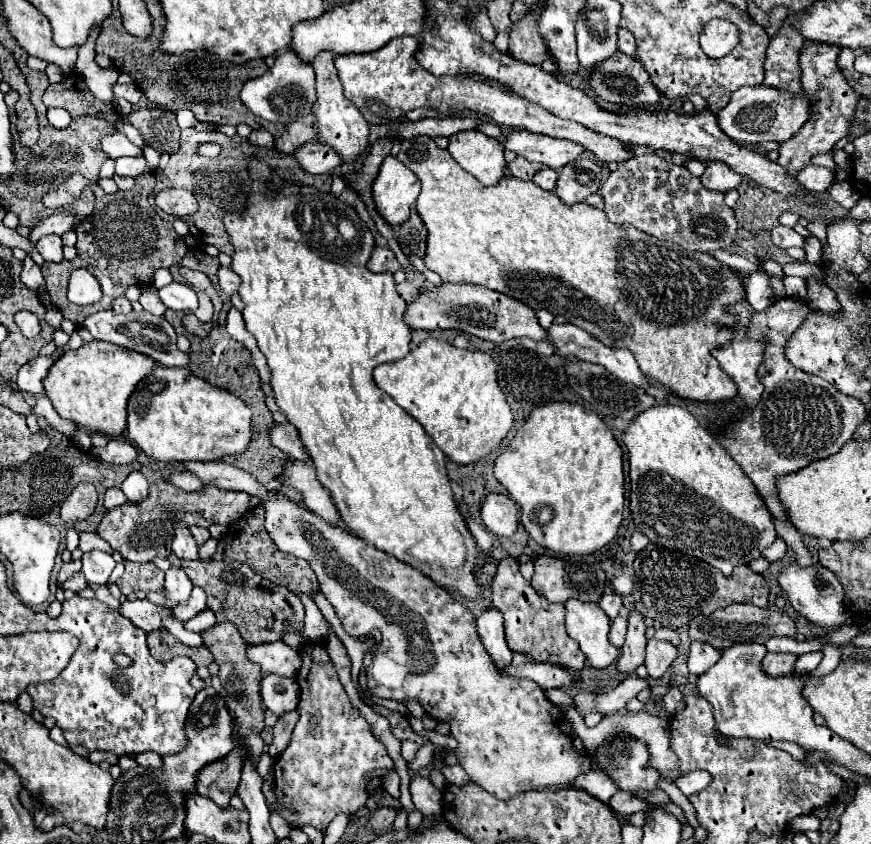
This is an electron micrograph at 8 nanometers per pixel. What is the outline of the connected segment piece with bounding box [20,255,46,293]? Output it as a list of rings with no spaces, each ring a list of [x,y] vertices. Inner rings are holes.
[[[30,255],[24,259],[24,269],[22,269],[20,279],[22,279],[22,283],[24,283],[28,289],[34,289],[34,291],[38,291],[38,293],[42,293],[44,287],[46,287],[44,275],[42,275],[42,271],[40,271],[40,265],[36,265],[36,263],[30,259]]]

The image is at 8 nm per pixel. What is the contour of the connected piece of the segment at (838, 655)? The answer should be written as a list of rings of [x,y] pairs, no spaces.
[[[824,645],[822,647],[823,658],[820,662],[820,665],[814,669],[814,673],[810,673],[810,675],[828,675],[828,673],[832,673],[836,667],[838,667],[838,663],[840,663],[840,659],[842,659],[842,649],[840,647],[836,647],[836,645]]]

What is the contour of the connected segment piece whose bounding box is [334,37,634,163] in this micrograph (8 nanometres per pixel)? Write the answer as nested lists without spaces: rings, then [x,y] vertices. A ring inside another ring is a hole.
[[[396,37],[388,45],[384,45],[378,51],[372,53],[352,53],[352,55],[338,55],[334,59],[334,65],[338,69],[338,77],[344,85],[344,95],[350,99],[358,109],[362,111],[368,125],[380,125],[380,123],[394,123],[400,117],[404,117],[408,111],[418,107],[428,107],[438,113],[482,113],[492,117],[498,125],[506,127],[524,127],[530,133],[540,133],[548,137],[560,137],[570,139],[574,143],[584,145],[588,151],[592,151],[600,161],[616,161],[624,163],[634,153],[626,147],[626,143],[620,143],[612,137],[604,137],[596,131],[586,129],[584,125],[560,119],[542,107],[536,107],[534,103],[528,103],[526,99],[520,99],[518,95],[494,89],[486,83],[478,83],[470,77],[456,79],[450,75],[432,75],[426,71],[416,59],[414,51],[418,49],[416,37]]]

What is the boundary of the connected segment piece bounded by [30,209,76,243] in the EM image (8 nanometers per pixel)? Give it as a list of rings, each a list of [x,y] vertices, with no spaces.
[[[64,209],[64,211],[58,211],[58,213],[52,213],[50,217],[42,219],[30,233],[30,241],[36,243],[42,235],[48,235],[48,233],[58,233],[62,235],[64,231],[70,231],[76,223],[76,211],[74,209]]]

